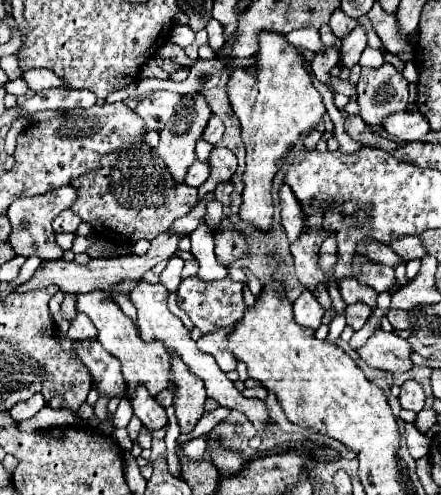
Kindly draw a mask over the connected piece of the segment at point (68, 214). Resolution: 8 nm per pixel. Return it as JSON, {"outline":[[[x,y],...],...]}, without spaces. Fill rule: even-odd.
{"outline":[[[67,209],[55,217],[53,229],[55,229],[55,233],[75,233],[79,223],[81,223],[81,217],[75,215],[71,209]]]}

